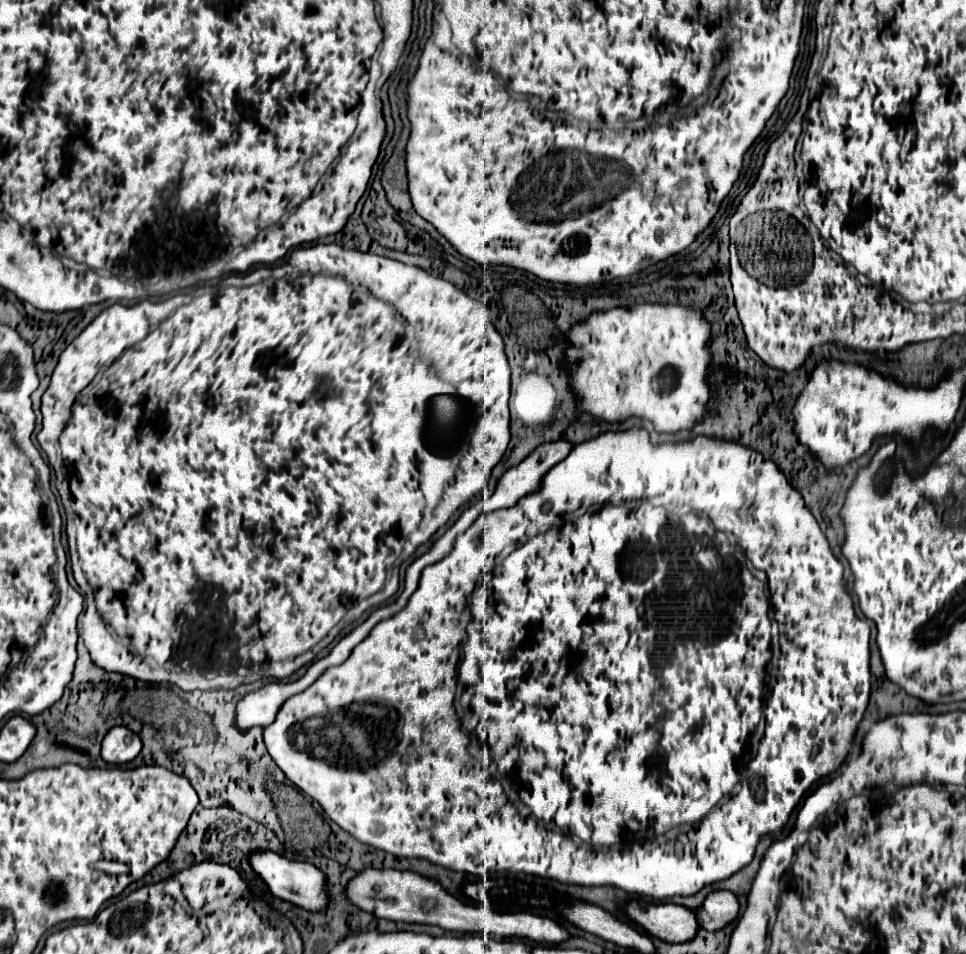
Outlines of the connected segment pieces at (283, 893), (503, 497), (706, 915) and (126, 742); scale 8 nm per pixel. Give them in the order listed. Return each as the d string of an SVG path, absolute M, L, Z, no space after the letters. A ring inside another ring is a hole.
M256 850L250 854L250 866L258 874L258 878L268 886L268 890L280 900L292 902L300 908L320 908L320 904L328 904L326 886L324 886L326 878L316 866L312 866L308 862L288 860L270 850Z
M568 440L546 442L546 444L538 446L530 456L526 456L520 464L516 464L516 466L508 468L508 470L500 476L500 480L498 480L498 484L496 484L494 494L492 494L492 496L488 496L488 498L484 498L482 502L472 504L472 520L476 520L476 516L480 516L480 512L492 512L492 510L498 510L498 508L510 508L510 506L512 506L512 504L516 504L516 500L520 500L522 496L526 496L526 494L530 494L530 492L534 492L534 490L538 490L542 476L544 476L544 474L546 474L554 464L558 464L560 460L564 460L564 458L570 454L572 446L574 446L574 444L572 444L572 442L568 442Z
M716 890L708 894L704 904L696 910L700 926L706 930L720 930L734 922L740 912L740 902L734 892Z
M116 726L102 740L102 760L108 764L126 764L140 754L142 742L138 734L128 728Z

